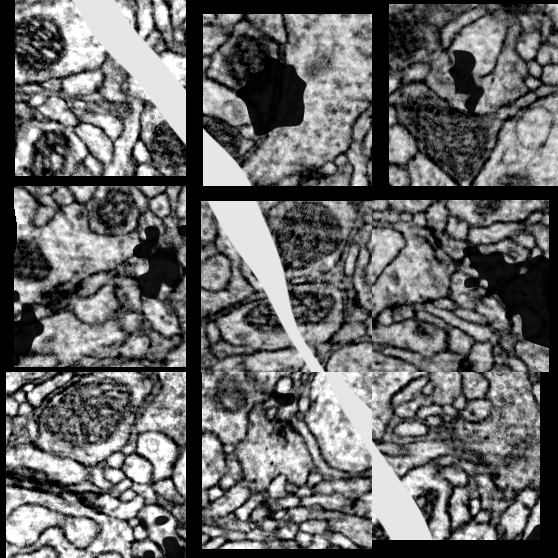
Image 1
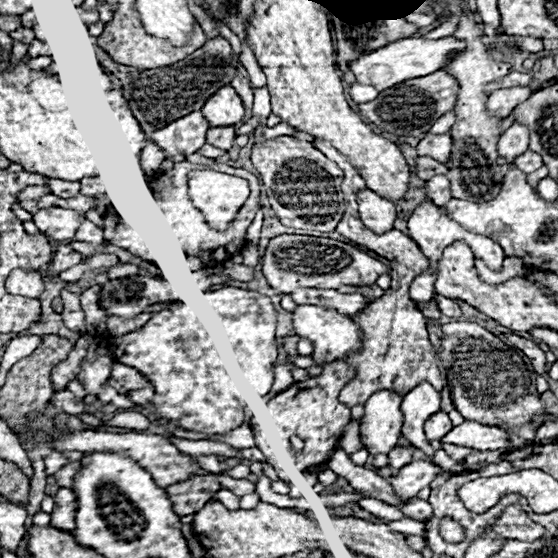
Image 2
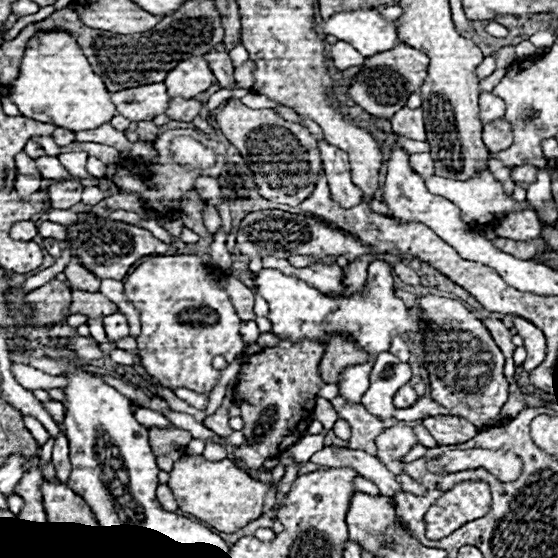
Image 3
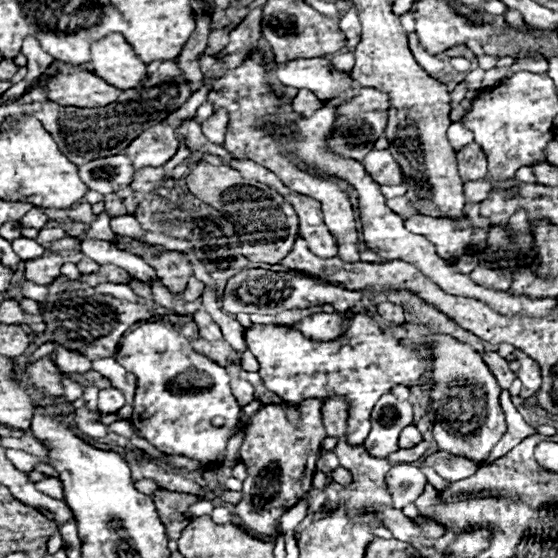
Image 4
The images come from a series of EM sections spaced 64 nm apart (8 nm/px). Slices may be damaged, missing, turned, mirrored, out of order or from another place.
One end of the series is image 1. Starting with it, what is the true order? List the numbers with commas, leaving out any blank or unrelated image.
1, 2, 3, 4

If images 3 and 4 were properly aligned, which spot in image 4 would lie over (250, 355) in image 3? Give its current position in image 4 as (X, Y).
(246, 414)

